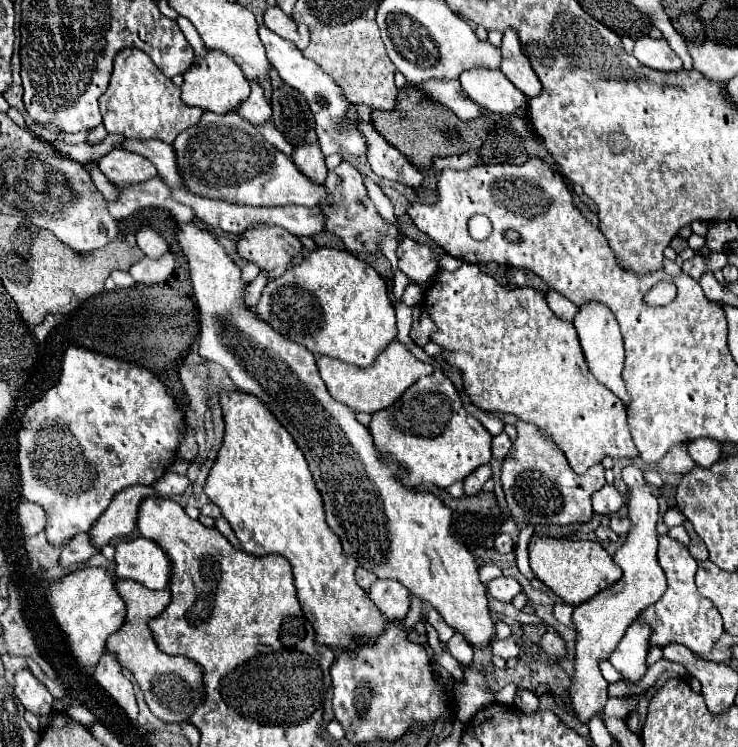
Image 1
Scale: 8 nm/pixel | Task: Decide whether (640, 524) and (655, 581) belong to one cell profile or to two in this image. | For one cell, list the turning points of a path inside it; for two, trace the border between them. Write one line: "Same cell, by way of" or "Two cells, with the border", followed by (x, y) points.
Same cell, by way of (639, 563), (655, 580)

